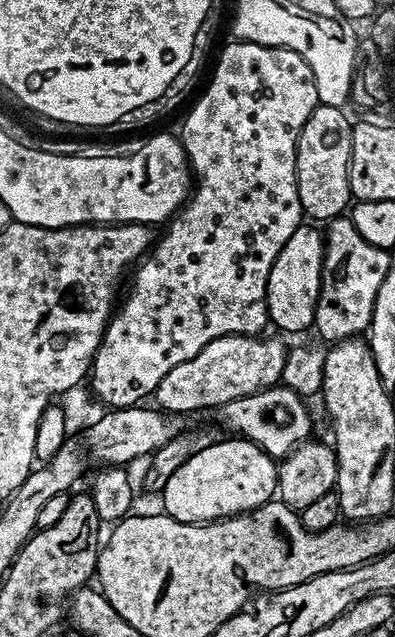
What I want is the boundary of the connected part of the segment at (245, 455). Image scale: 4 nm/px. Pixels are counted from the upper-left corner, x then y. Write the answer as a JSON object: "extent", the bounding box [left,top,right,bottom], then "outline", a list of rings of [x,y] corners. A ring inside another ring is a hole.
{"extent":[162,437,278,523],"outline":[[[224,437],[218,443],[211,443],[206,449],[194,453],[174,472],[174,477],[166,481],[162,492],[164,498],[163,514],[174,517],[183,523],[212,523],[216,519],[229,519],[232,515],[241,515],[258,509],[269,502],[278,491],[278,463],[266,454],[258,445],[248,439]]]}

